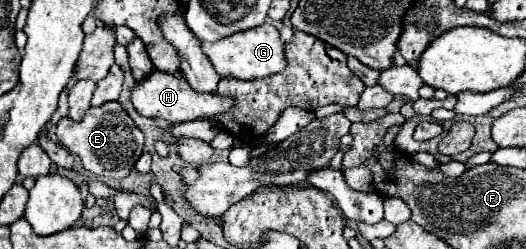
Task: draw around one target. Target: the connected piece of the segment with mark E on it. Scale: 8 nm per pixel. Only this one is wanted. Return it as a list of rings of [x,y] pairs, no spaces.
[[[105,102],[103,106],[89,108],[83,120],[75,122],[71,118],[61,118],[57,122],[57,138],[69,148],[73,154],[81,158],[81,164],[97,176],[107,176],[113,180],[121,180],[135,168],[137,158],[143,154],[143,132],[135,126],[129,114],[121,108],[119,102]]]

